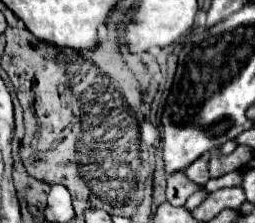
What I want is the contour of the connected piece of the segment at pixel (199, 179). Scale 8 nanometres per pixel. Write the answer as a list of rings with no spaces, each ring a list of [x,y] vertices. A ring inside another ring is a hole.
[[[208,152],[199,157],[195,162],[190,164],[185,172],[186,176],[193,182],[204,186],[210,179],[208,163],[210,155]]]

